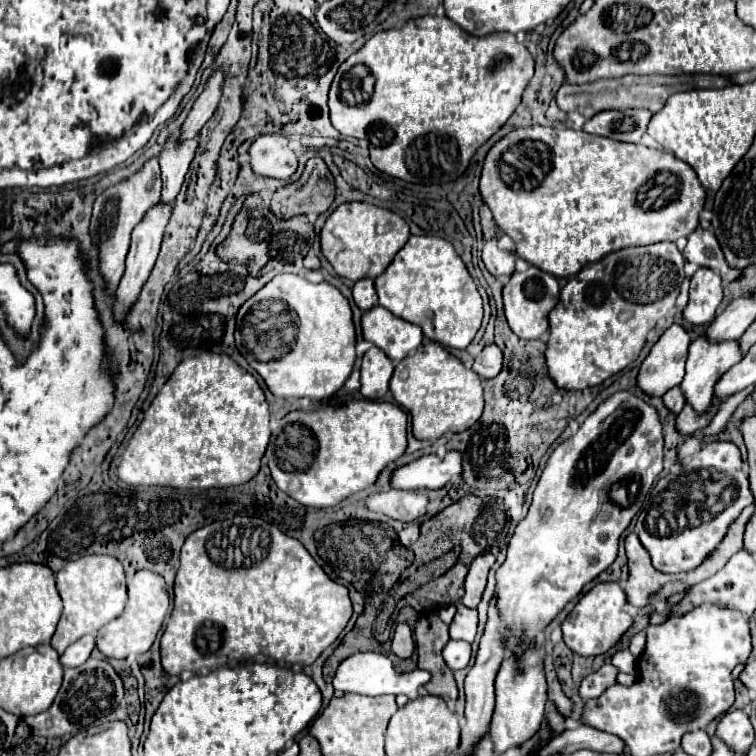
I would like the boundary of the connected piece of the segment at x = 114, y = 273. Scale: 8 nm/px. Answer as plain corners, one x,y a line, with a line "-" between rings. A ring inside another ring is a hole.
152,157
144,163
140,171
120,181
118,185
108,187
102,195
98,195
94,203
90,233
92,239
100,245
100,273
108,281
108,291
114,291
118,287
118,281
124,273
124,259
130,247
132,229
142,221
144,213
160,201
160,191
162,191
160,165
158,165
158,157

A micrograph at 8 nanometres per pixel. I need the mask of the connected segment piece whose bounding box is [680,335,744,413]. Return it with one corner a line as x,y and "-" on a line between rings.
700,335
698,339
692,341
690,351
688,351
688,361
686,361
686,377
680,383
680,387
684,389
684,395
688,397
688,403
698,411
704,413
714,397
714,385
718,383
718,379
736,363
740,363
744,357
742,349
740,349
740,339
738,341
712,341
704,335

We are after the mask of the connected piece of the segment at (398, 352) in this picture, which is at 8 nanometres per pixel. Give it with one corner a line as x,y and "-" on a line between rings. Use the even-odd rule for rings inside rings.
380,305
362,315
362,333
364,339
382,349
394,365
398,365
406,355
416,351
422,343
422,331
416,325
398,319

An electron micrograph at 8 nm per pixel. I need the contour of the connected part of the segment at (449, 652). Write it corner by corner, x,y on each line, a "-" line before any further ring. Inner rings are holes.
448,641
448,645
442,651
442,657
452,671
464,669
470,663
470,655
472,655
472,647
466,641

